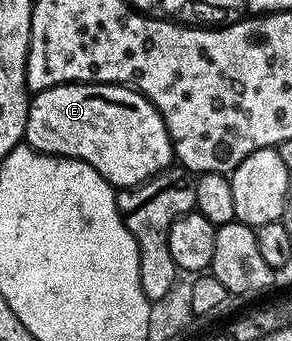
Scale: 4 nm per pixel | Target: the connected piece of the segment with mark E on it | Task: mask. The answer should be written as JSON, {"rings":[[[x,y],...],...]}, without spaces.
{"rings":[[[62,83],[34,92],[30,100],[25,143],[33,151],[85,161],[85,165],[93,165],[93,169],[116,189],[134,189],[172,166],[175,150],[165,121],[159,110],[133,87],[125,87],[122,83]]]}

